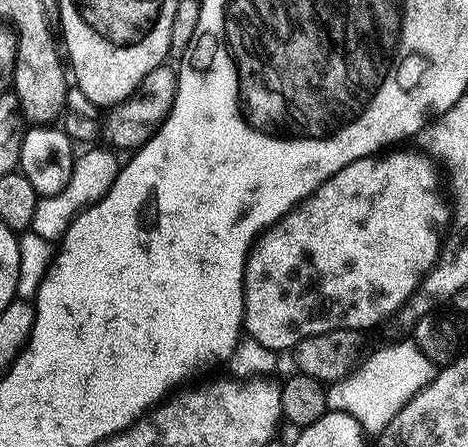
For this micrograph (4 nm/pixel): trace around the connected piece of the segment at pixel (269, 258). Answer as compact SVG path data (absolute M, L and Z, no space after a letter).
M391 149L386 153L380 153L369 159L358 159L345 169L341 169L329 181L325 181L314 191L308 199L303 200L299 206L294 207L288 215L283 216L279 222L268 227L247 254L245 265L245 277L243 278L243 326L246 334L252 339L261 341L265 349L273 349L276 353L290 352L305 337L313 337L317 333L329 333L330 331L357 331L366 332L366 327L375 327L383 323L414 291L421 285L421 277L426 275L434 266L435 260L441 250L441 238L435 226L439 218L444 218L445 203L434 195L435 171L437 167L426 156L419 153L410 155L403 149Z

